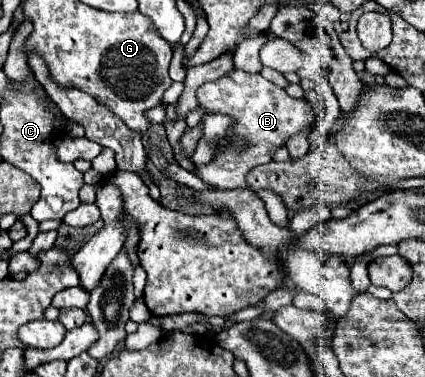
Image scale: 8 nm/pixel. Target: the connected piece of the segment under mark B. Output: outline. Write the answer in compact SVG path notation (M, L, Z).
M232 69L226 77L220 77L218 81L210 81L202 85L196 93L198 105L204 109L204 113L222 113L234 119L234 125L230 127L226 143L214 149L214 157L206 165L196 165L192 161L194 149L198 141L204 137L202 123L196 127L186 127L184 135L180 137L180 153L186 157L192 165L196 175L210 187L216 189L236 189L246 187L246 173L258 165L270 163L270 157L286 145L286 141L294 135L300 135L306 129L312 129L316 125L316 111L314 105L308 99L296 99L290 97L282 87L266 81L260 73L248 73L242 69Z

